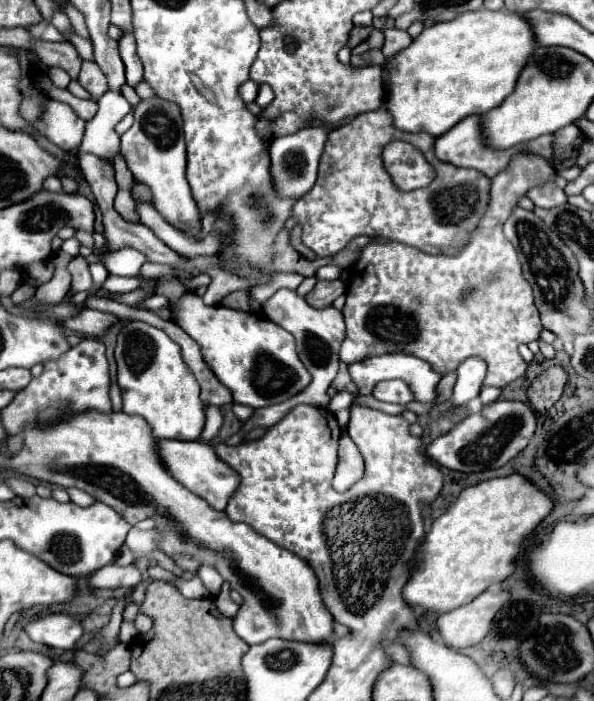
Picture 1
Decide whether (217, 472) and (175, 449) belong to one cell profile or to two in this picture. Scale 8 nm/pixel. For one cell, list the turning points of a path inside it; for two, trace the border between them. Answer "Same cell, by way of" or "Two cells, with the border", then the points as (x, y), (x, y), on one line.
Same cell, by way of (201, 459)

